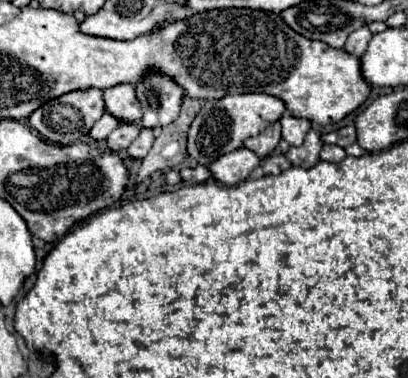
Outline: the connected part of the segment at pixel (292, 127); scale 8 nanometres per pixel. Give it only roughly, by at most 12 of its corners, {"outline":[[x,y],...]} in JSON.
{"outline":[[283,114],[283,140],[301,146],[311,122]]}

